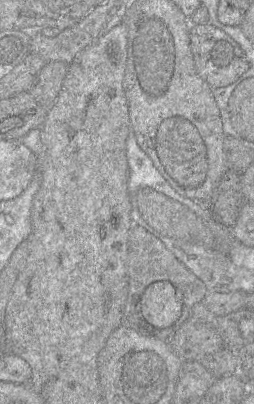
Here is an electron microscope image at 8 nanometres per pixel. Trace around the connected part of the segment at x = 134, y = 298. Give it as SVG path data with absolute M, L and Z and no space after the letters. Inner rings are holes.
M132 224L129 230L126 267L129 290L123 310L121 326L131 328L141 335L157 337L167 342L176 330L190 318L192 307L202 302L208 293L205 284L188 270L186 266L166 248L162 241L137 224ZM158 281L169 281L182 293L182 314L175 322L175 330L174 328L155 329L146 322L142 315L140 305L141 297L149 285Z

